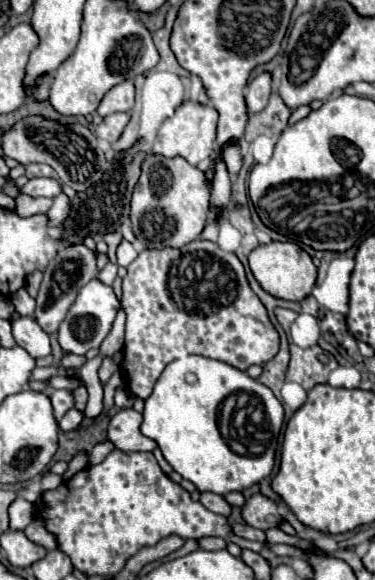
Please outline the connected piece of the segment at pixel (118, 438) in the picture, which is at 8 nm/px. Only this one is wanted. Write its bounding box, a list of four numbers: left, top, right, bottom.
[107,408,157,452]

